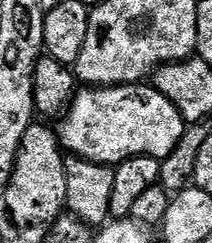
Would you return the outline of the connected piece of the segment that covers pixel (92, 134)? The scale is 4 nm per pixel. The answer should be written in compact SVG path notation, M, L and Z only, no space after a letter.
M152 84L78 89L60 122L59 141L70 155L112 167L140 154L166 158L187 125L175 104Z

